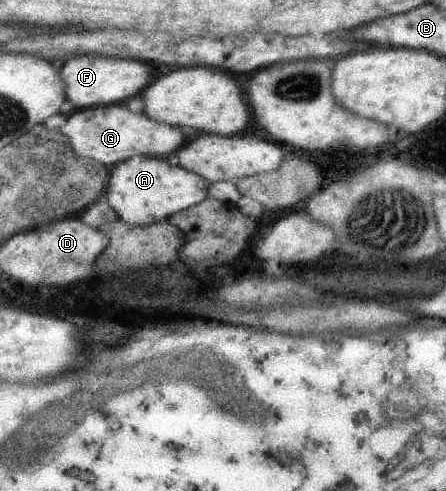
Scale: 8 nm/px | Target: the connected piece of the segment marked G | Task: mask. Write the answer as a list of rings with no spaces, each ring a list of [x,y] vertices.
[[[111,104],[74,110],[66,116],[65,125],[59,130],[68,139],[72,150],[78,156],[104,164],[108,169],[133,156],[166,158],[176,152],[187,139],[179,127],[149,119],[143,111],[131,113],[125,105]]]

